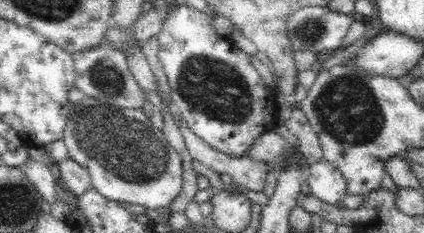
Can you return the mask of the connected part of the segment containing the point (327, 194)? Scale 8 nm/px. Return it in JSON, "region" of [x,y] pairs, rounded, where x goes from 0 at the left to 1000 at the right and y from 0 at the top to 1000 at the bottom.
{"region":[[[757,682],[729,704],[724,781],[736,837],[759,867],[790,880],[818,837],[818,790],[807,738],[776,691]]]}

